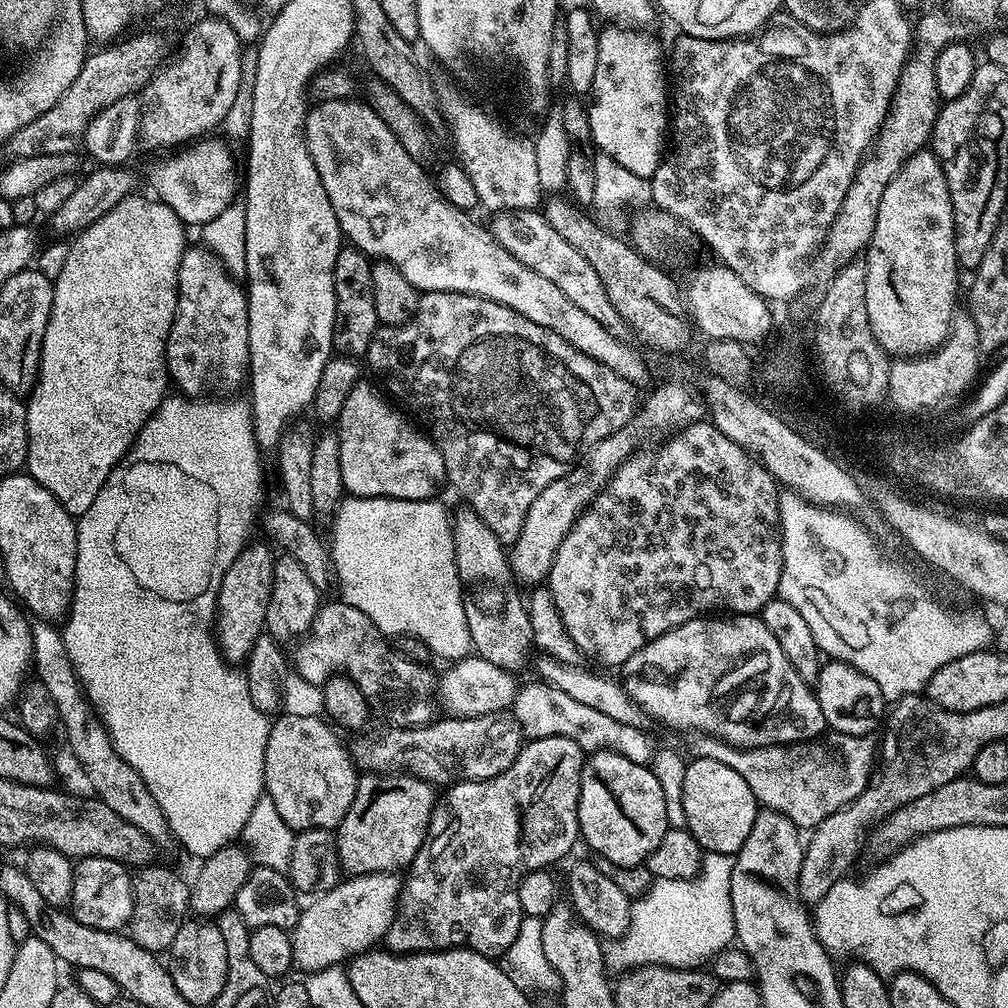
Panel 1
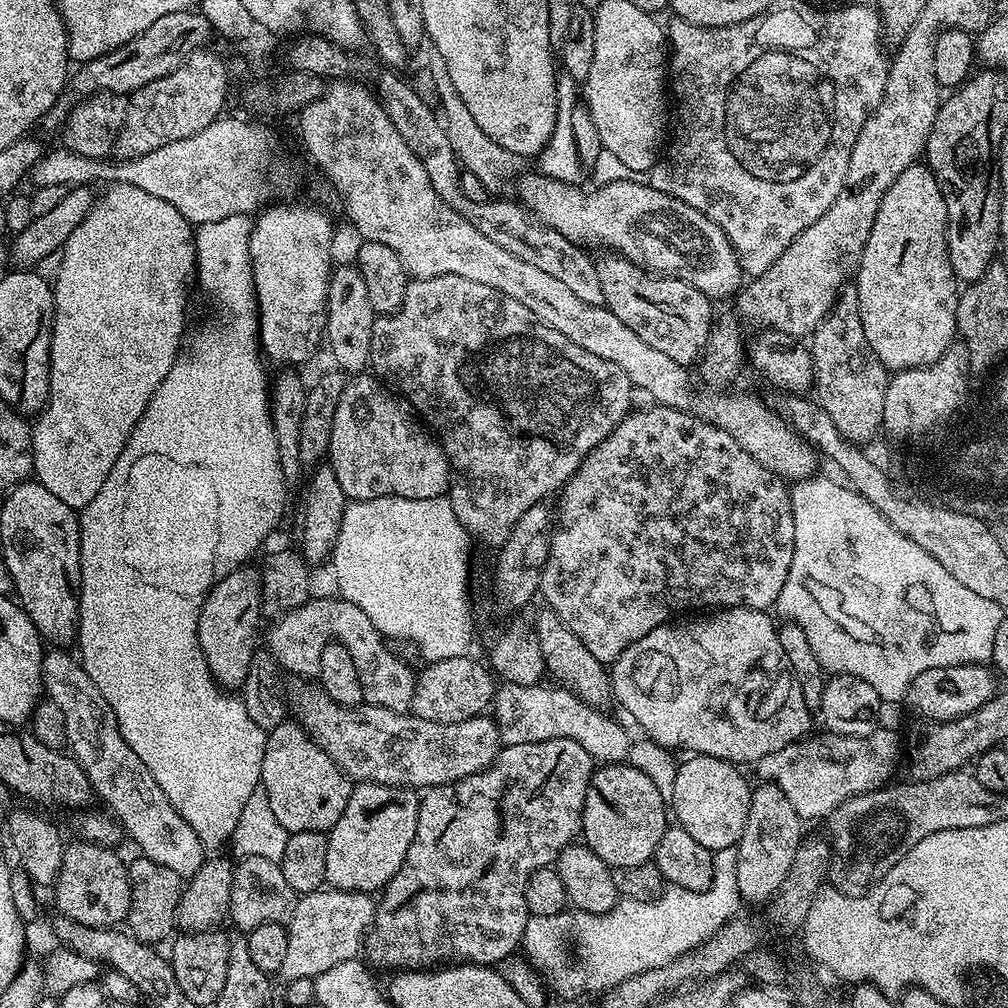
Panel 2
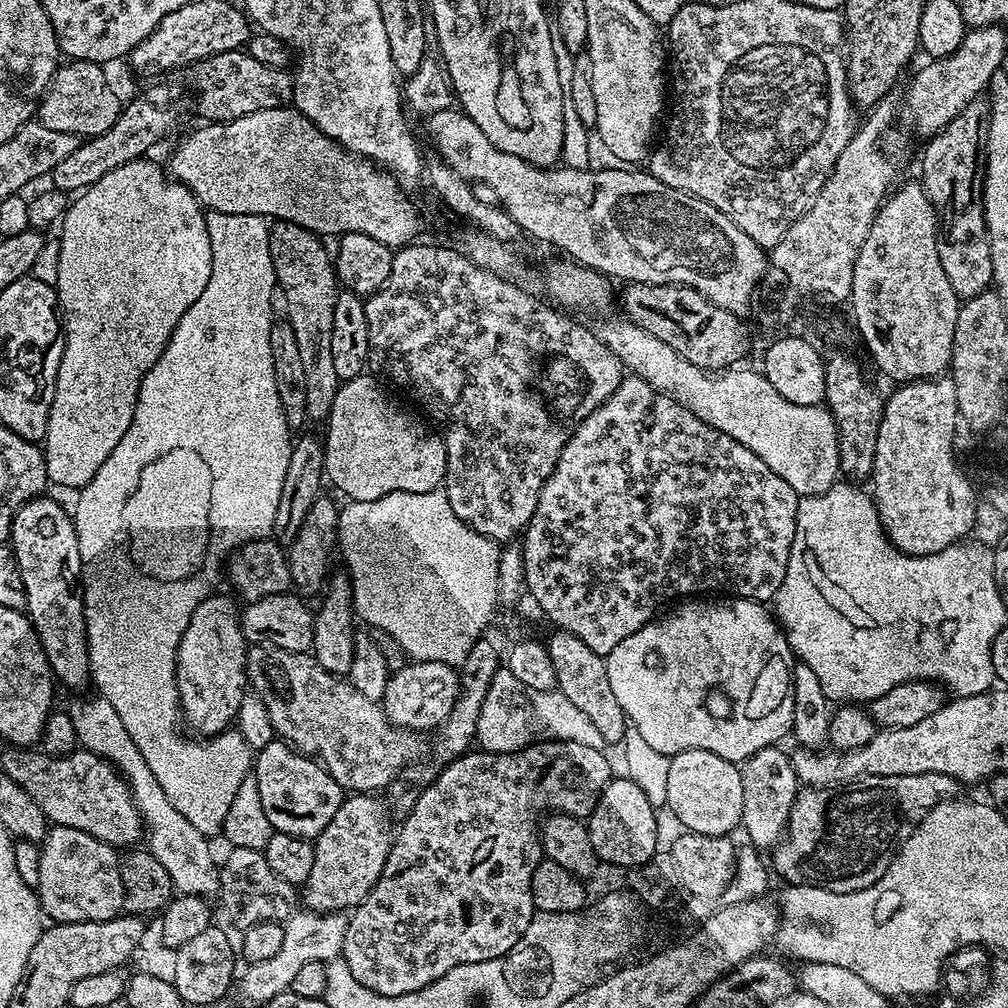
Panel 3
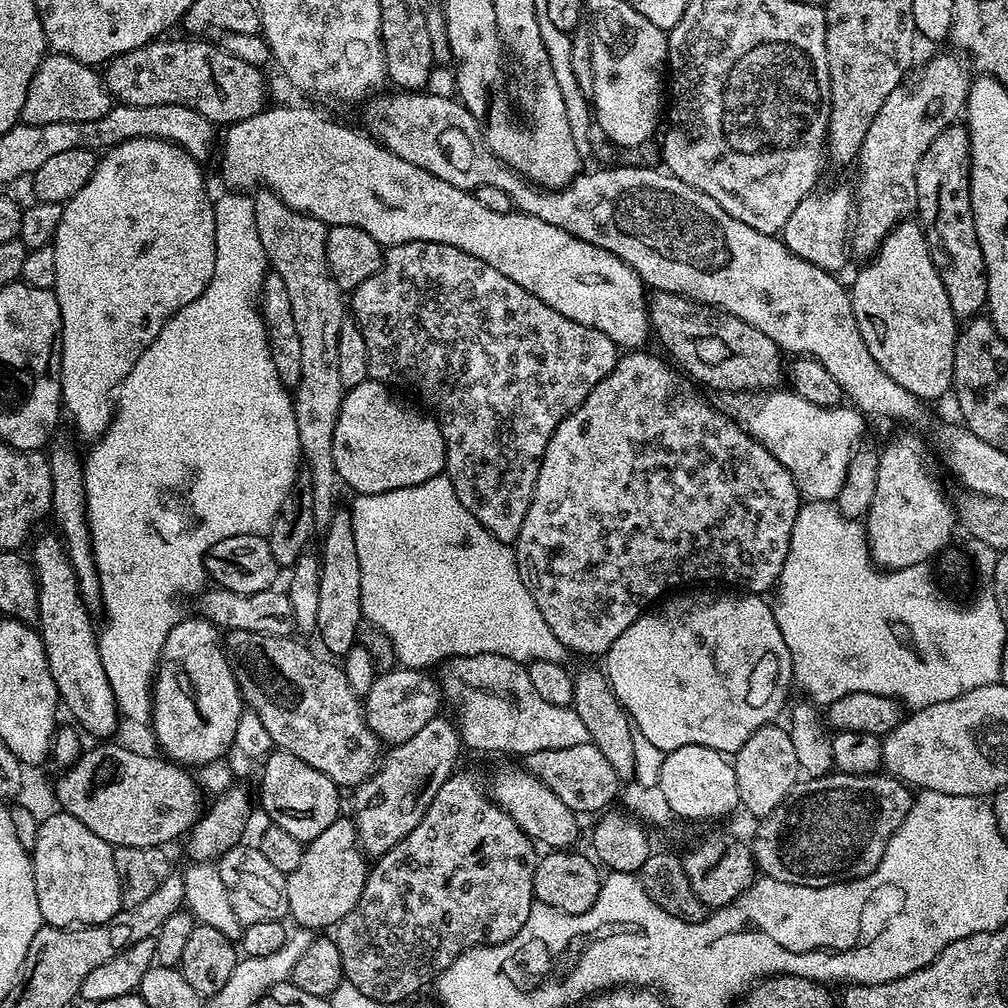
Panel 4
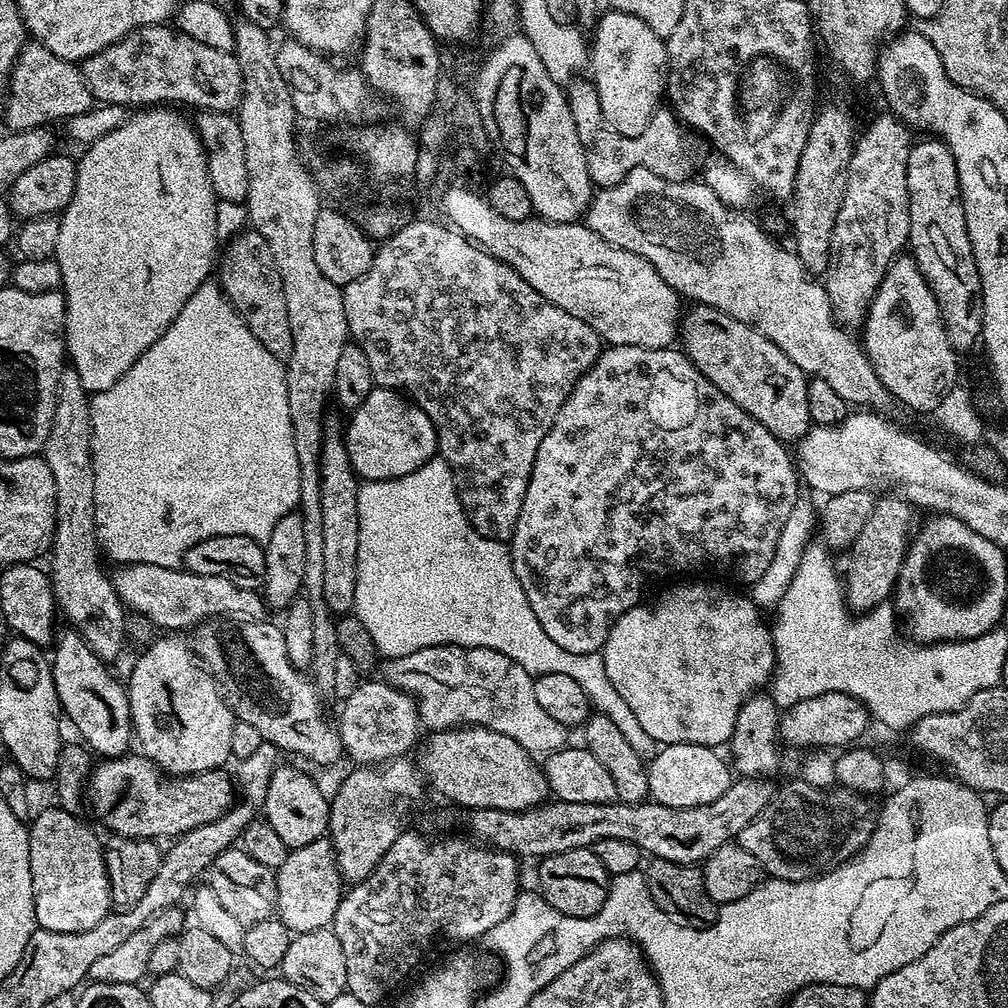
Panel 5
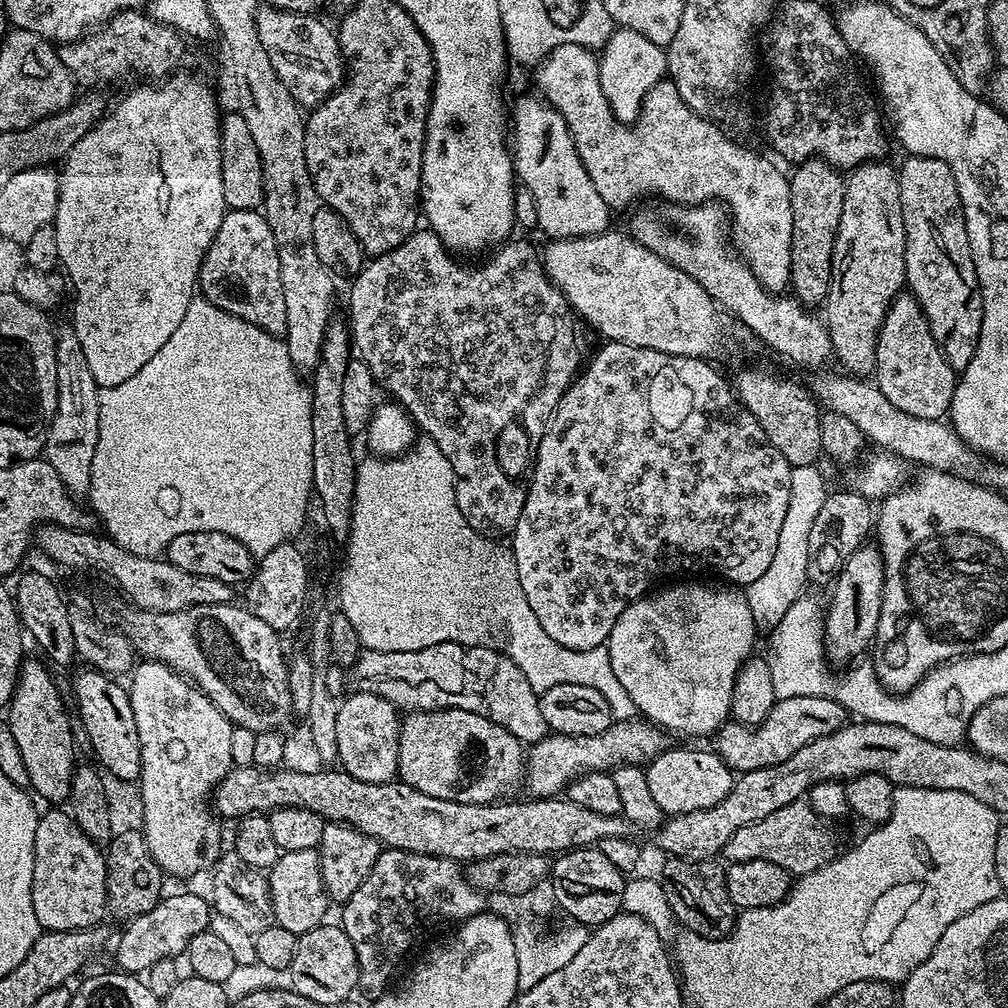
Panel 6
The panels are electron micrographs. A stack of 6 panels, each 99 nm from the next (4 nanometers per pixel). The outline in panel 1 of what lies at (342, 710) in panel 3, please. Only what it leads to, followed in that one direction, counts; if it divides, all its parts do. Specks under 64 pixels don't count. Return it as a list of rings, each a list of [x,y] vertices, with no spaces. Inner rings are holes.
[[[511,711],[491,712],[481,716],[452,716],[448,720],[433,719],[430,724],[419,724],[417,728],[389,727],[384,736],[384,744],[376,744],[364,760],[374,772],[401,772],[409,770],[421,780],[427,780],[434,786],[451,786],[462,780],[489,780],[502,774],[518,758],[526,743],[522,726]]]

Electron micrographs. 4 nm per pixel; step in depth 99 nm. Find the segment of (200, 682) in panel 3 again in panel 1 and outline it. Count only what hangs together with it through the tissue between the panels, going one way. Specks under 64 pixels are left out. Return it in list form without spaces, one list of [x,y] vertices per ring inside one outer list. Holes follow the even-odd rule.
[[[249,543],[238,554],[238,558],[234,558],[230,570],[226,570],[222,578],[216,599],[217,620],[214,630],[218,635],[220,651],[225,659],[232,662],[243,661],[250,654],[256,639],[266,632],[266,610],[270,602],[270,590],[274,586],[276,556],[273,549],[264,544]]]

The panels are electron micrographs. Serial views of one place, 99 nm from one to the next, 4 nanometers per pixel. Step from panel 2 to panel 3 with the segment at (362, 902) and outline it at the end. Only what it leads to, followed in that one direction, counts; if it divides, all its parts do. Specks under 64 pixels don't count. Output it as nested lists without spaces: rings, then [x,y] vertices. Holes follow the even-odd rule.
[[[307,910],[293,911],[284,924],[282,947],[274,958],[266,958],[266,962],[247,965],[238,980],[240,992],[248,1004],[263,1006],[267,1000],[278,994],[289,991],[297,977],[298,970],[310,962],[327,965],[328,961],[335,960],[343,953],[344,939],[348,916],[339,912],[310,912]]]

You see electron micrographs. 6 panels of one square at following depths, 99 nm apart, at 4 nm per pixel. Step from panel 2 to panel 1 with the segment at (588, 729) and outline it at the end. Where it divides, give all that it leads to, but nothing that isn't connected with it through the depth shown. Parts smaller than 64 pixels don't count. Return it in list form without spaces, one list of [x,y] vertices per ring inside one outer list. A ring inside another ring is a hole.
[[[543,682],[535,683],[528,684],[525,688],[523,685],[516,694],[514,715],[522,726],[525,737],[537,740],[561,736],[578,742],[578,746],[588,754],[617,752],[630,758],[630,762],[651,765],[654,747],[652,748],[652,740],[645,729],[626,726],[615,718],[609,718],[607,714],[601,714],[599,710],[584,705],[583,702],[569,698],[567,694],[562,694],[562,690],[554,690],[554,686]]]

